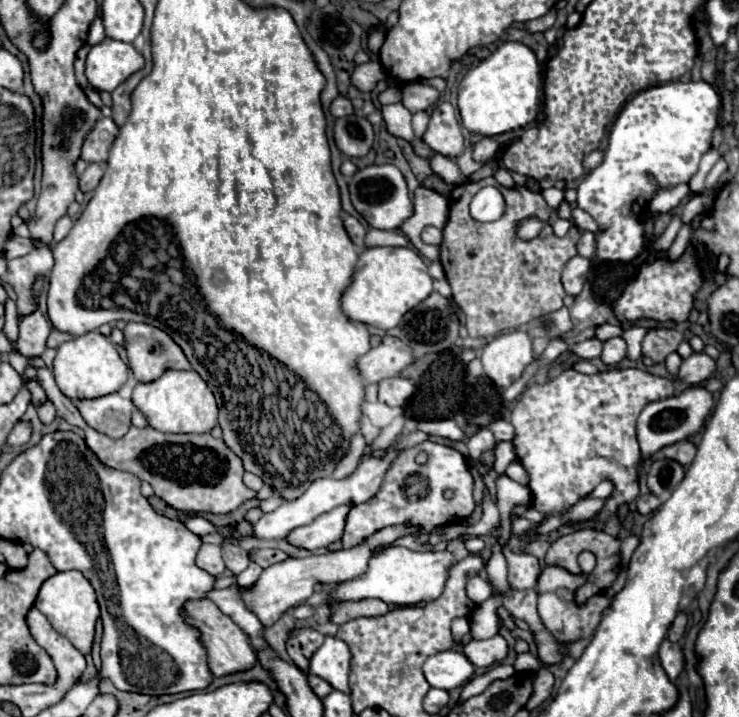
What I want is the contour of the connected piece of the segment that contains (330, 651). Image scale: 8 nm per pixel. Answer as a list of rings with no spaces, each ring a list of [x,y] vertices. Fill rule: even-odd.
[[[326,636],[324,644],[312,654],[308,672],[326,680],[332,688],[350,694],[348,670],[350,670],[348,646],[334,636]]]

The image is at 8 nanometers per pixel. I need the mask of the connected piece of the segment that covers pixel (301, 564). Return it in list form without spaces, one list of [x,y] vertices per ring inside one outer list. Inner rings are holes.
[[[390,526],[384,528],[380,532],[376,532],[374,536],[366,538],[360,546],[354,546],[350,550],[338,550],[338,552],[328,552],[324,556],[310,556],[310,558],[288,558],[284,562],[272,564],[268,568],[262,570],[260,578],[250,586],[250,588],[238,588],[242,602],[246,604],[246,608],[250,608],[250,612],[254,612],[258,616],[258,620],[264,626],[272,626],[282,612],[286,612],[292,606],[302,604],[306,598],[312,596],[312,588],[316,582],[330,582],[330,584],[338,584],[344,580],[352,580],[356,576],[362,576],[366,572],[368,560],[374,552],[378,552],[382,546],[394,542],[396,538],[404,536],[404,534],[414,534],[418,528],[410,526]]]

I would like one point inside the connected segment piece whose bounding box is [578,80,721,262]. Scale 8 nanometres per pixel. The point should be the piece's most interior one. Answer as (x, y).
(666, 129)

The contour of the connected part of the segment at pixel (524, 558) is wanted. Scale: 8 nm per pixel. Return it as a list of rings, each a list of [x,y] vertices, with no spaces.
[[[510,550],[506,552],[506,560],[508,560],[508,582],[514,590],[536,588],[540,564],[532,554],[516,554]]]

